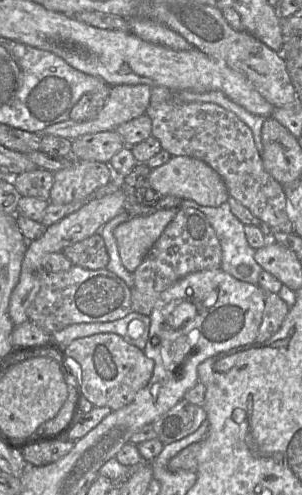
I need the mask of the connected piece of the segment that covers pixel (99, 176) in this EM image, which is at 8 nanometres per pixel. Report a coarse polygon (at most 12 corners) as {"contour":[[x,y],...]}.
{"contour":[[75,160],[53,173],[49,202],[67,204],[111,181],[109,163]]}

